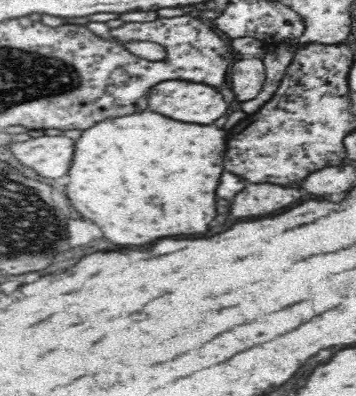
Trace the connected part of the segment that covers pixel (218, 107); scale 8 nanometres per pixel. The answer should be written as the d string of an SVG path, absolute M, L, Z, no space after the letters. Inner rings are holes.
M173 80L149 92L149 110L179 122L213 124L227 114L227 102L211 86Z

